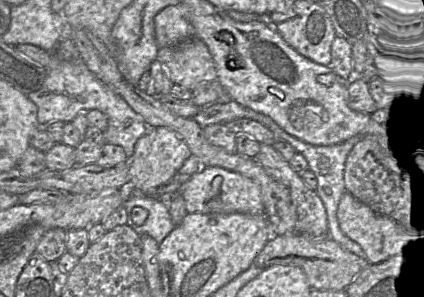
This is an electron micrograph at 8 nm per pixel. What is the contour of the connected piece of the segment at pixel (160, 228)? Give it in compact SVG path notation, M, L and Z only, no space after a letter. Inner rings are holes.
M134 190L123 205L128 213L127 224L139 235L149 235L159 244L176 227L171 219L168 203L157 196L146 196ZM134 207L143 207L148 211L147 219L141 225L134 223L131 218L131 211Z

